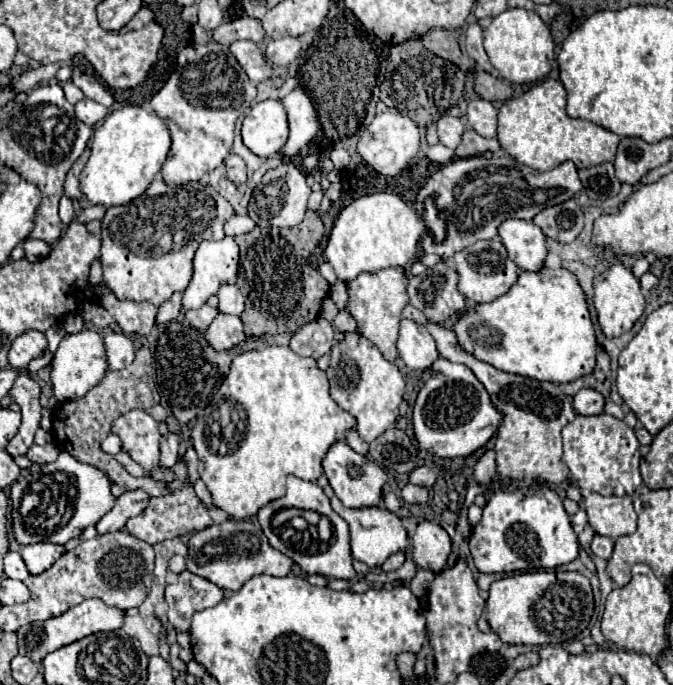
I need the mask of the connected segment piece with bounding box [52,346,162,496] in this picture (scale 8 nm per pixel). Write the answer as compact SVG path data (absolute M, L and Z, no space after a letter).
M142 346L136 352L136 358L128 368L110 370L104 376L104 380L92 392L88 392L86 398L60 404L52 414L52 432L54 432L54 440L60 446L60 450L66 448L76 460L86 462L86 464L96 464L98 468L104 468L108 472L108 476L112 478L112 482L122 484L128 490L142 488L148 494L158 496L158 486L162 486L162 484L158 484L150 478L132 478L130 474L126 474L122 464L118 464L118 460L112 454L108 454L100 448L102 440L112 434L112 422L116 418L120 418L122 414L126 414L130 410L148 410L156 404L160 404L162 396L160 396L160 390L156 386L154 376L156 376L156 372L154 372L152 352L150 352L148 346Z

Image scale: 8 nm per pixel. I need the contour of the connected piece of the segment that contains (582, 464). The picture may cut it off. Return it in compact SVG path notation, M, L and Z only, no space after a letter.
M578 414L576 420L562 430L562 438L564 462L568 464L572 478L578 482L582 490L598 492L602 496L622 496L632 494L642 484L638 466L632 466L632 458L638 452L640 444L634 436L634 430L626 422L608 414Z

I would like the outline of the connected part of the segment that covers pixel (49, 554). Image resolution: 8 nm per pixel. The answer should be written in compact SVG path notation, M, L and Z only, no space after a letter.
M38 542L38 544L28 544L28 546L20 548L20 554L22 554L30 574L40 574L40 572L48 570L64 552L66 552L64 546L50 544L50 542Z

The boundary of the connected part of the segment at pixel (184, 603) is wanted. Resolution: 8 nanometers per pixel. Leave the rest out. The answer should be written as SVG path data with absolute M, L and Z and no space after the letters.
M186 570L180 574L176 584L166 586L168 620L178 632L188 632L192 614L216 606L222 596L222 588Z

